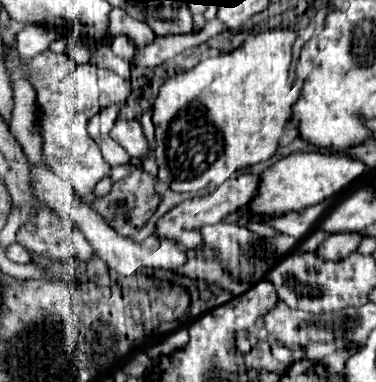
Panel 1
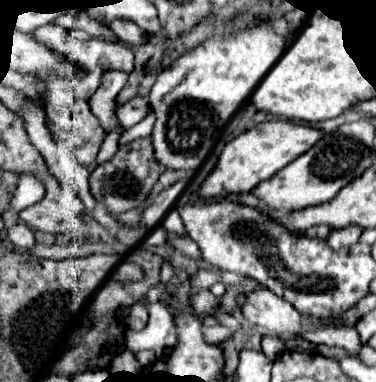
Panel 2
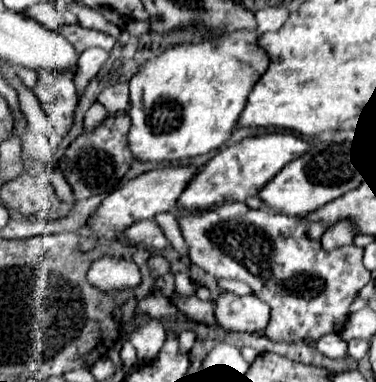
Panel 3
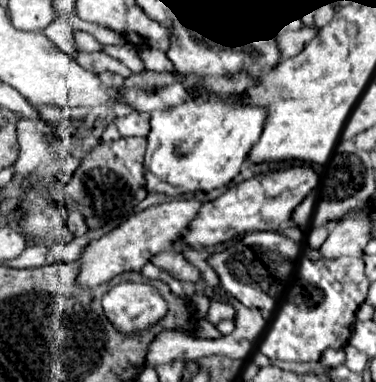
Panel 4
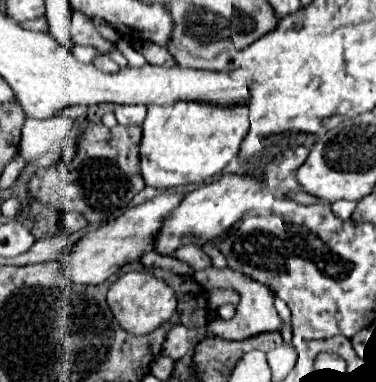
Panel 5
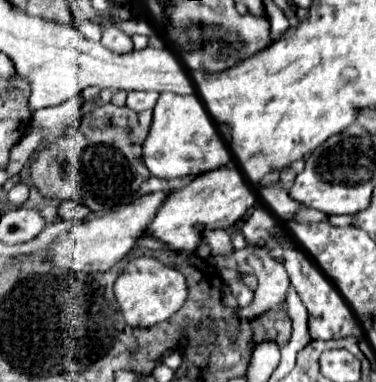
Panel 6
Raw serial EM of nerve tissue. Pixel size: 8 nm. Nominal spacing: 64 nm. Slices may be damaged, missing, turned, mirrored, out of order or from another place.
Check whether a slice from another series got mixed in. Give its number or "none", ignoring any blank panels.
none

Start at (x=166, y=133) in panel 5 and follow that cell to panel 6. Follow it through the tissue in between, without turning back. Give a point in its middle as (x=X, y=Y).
(x=191, y=135)

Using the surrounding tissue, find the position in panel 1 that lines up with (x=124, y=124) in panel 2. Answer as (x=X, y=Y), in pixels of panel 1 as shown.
(x=125, y=150)

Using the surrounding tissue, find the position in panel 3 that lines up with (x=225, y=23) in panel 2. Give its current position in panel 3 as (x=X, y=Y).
(x=209, y=13)

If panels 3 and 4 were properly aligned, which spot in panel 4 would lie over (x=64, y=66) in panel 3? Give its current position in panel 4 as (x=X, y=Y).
(x=76, y=93)

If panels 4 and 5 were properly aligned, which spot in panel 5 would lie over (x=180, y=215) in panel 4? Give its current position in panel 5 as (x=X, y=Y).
(x=180, y=202)

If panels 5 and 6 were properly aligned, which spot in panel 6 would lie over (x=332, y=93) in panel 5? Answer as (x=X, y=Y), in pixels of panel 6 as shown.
(x=322, y=108)

